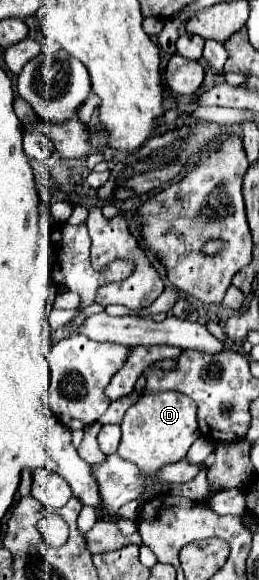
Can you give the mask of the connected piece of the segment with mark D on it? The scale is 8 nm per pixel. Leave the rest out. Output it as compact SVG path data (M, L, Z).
M161 392L161 394L143 394L127 412L121 422L121 444L117 448L117 454L121 458L133 462L141 474L151 477L161 470L161 466L167 466L169 462L177 462L185 458L191 444L199 438L197 430L197 406L195 402L177 392Z

